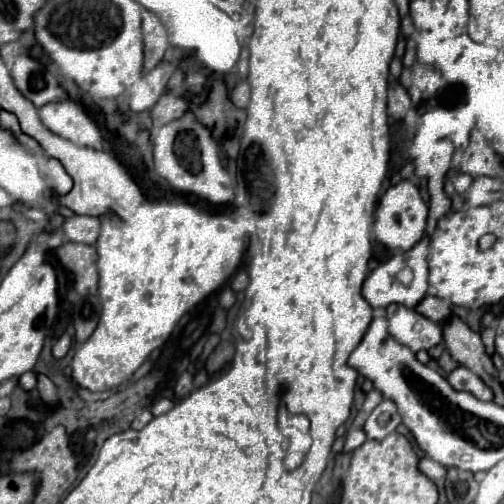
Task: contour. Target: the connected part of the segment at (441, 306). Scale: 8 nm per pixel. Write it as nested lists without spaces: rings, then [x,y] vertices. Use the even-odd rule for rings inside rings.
[[[428,294],[420,306],[416,306],[416,312],[424,314],[426,318],[438,322],[438,324],[444,324],[452,318],[452,304],[446,302],[446,300],[438,300],[438,296],[432,296]]]

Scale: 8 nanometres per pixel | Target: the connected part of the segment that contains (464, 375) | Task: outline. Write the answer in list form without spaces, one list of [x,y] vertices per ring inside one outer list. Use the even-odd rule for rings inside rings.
[[[458,366],[456,370],[452,370],[448,374],[448,382],[454,390],[468,390],[482,401],[491,401],[494,396],[491,389],[466,366]]]

